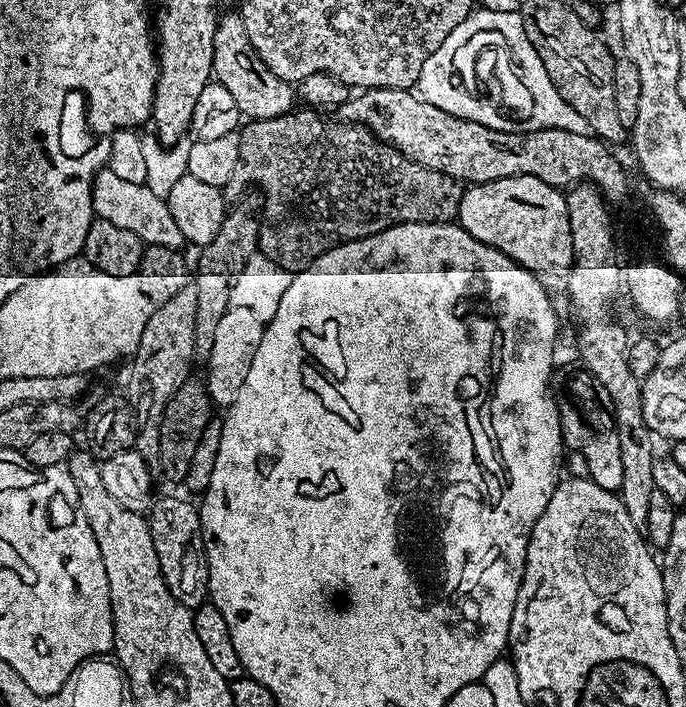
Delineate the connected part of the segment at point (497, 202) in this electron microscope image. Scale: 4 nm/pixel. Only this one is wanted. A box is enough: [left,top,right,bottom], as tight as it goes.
[458,176,572,274]

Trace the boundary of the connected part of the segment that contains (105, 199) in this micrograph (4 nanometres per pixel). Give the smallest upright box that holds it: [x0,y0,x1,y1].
[92,166,185,250]

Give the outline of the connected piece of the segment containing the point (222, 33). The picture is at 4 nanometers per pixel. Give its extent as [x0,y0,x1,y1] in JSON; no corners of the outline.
[212,15,294,120]

